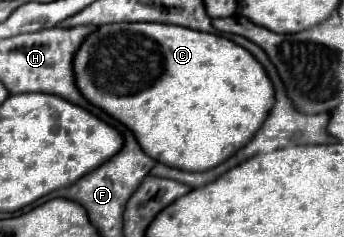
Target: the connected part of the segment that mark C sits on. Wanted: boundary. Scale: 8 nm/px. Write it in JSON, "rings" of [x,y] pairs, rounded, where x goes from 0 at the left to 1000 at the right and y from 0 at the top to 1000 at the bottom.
{"rings":[[[358,93],[294,110],[235,186],[212,253],[212,295],[224,371],[270,447],[288,447],[387,549],[416,633],[445,675],[520,717],[590,726],[637,700],[765,532],[765,498],[776,464],[788,464],[788,338],[706,194],[637,143],[503,101]]]}

